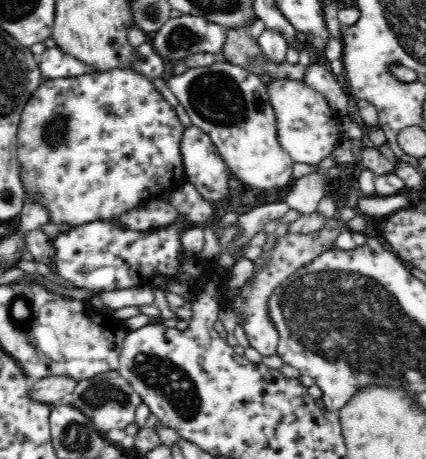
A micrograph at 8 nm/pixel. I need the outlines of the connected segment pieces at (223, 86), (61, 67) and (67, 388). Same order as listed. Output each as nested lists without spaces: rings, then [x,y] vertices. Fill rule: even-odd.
[[[216,62],[210,66],[187,68],[182,74],[172,75],[167,80],[167,85],[170,87],[172,94],[179,100],[179,104],[182,105],[188,116],[191,118],[191,124],[197,126],[208,133],[208,136],[212,139],[212,142],[217,146],[217,151],[222,155],[226,166],[231,176],[237,178],[237,180],[245,186],[252,187],[252,189],[261,189],[263,191],[270,190],[272,188],[282,188],[293,182],[292,177],[292,164],[294,161],[292,157],[280,146],[277,133],[277,118],[270,102],[270,97],[266,88],[266,85],[262,83],[259,75],[248,72],[247,69],[242,68],[240,65],[228,63],[228,62]]]
[[[58,46],[46,48],[36,60],[41,76],[46,79],[54,80],[54,78],[75,77],[95,72],[91,66],[86,66],[72,55],[66,54]]]
[[[68,375],[47,376],[30,381],[28,395],[36,401],[53,405],[64,396],[72,394],[78,382]]]

